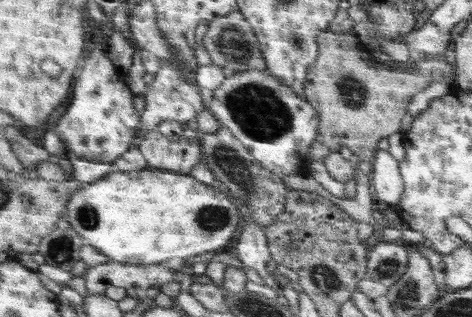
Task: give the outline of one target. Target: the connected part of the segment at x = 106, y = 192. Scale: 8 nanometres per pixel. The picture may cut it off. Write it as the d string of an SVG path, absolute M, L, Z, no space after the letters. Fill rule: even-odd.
M148 166L146 169L122 172L115 170L110 175L93 182L86 184L72 197L71 204L69 204L69 221L71 226L74 227L82 237L89 240L89 244L99 248L104 254L108 254L112 261L120 261L121 263L139 264L139 265L156 265L166 264L170 258L183 258L187 259L188 256L203 255L204 252L212 252L212 250L220 250L224 248L230 240L232 234L240 222L240 216L234 208L234 200L223 189L210 186L208 183L200 182L193 176L177 173L176 171L162 170L156 167Z

